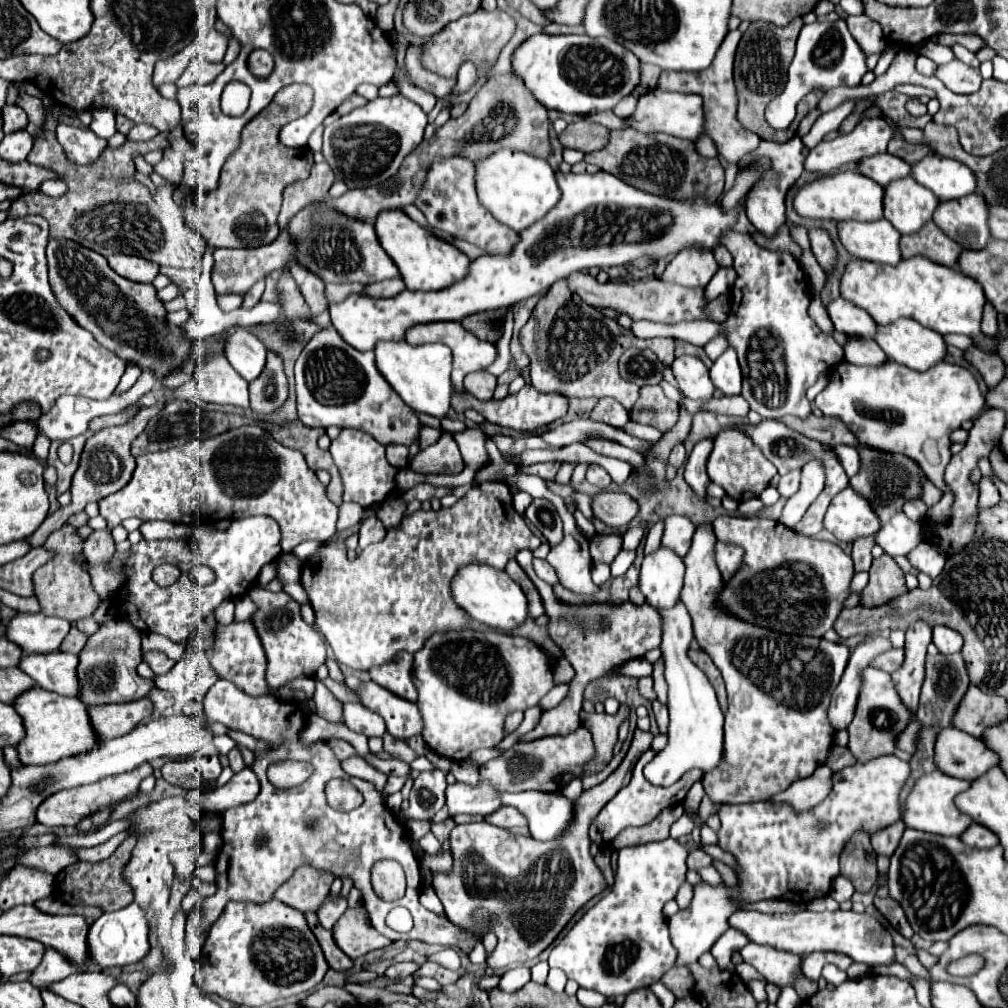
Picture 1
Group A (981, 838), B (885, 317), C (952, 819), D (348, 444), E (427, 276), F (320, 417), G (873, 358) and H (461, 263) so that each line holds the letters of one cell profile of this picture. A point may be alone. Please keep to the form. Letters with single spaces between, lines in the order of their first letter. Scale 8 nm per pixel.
A
B
C
D
E H
F
G

